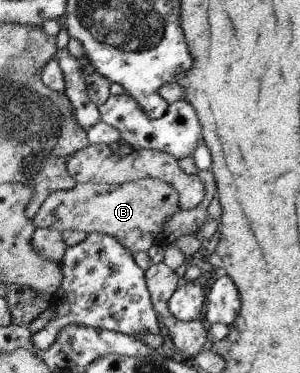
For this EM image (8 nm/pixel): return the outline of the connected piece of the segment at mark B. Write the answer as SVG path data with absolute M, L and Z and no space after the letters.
M153 177L125 182L120 185L77 183L71 189L51 193L43 201L43 205L41 205L32 220L33 225L37 229L56 229L60 232L65 231L65 229L78 229L88 234L97 232L111 235L125 249L128 249L135 255L139 251L148 251L155 244L164 243L161 231L163 231L165 220L173 217L179 210L179 195L177 190L172 185L161 181L159 177Z

